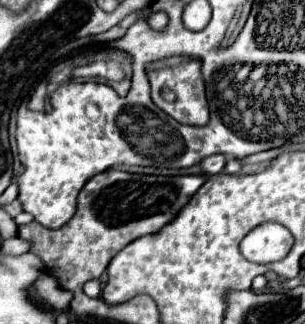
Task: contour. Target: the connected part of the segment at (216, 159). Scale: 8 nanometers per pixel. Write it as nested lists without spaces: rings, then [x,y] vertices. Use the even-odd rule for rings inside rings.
[[[211,155],[211,157],[205,157],[199,165],[201,165],[205,175],[217,175],[217,173],[223,171],[225,163],[227,163],[225,155]]]

